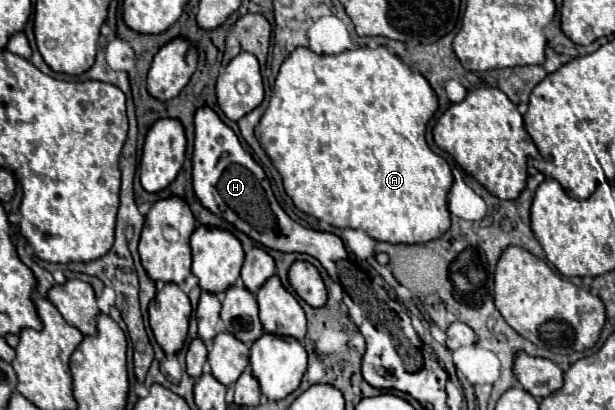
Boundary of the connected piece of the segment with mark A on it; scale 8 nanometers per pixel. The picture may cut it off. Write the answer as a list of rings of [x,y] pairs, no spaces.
[[[384,46],[356,48],[356,50],[334,54],[334,56],[314,54],[308,48],[296,48],[280,66],[270,104],[268,104],[260,124],[256,126],[256,138],[262,144],[268,158],[272,160],[272,164],[276,166],[276,170],[280,172],[280,176],[284,180],[284,190],[292,198],[292,202],[296,204],[298,210],[314,216],[316,220],[328,222],[336,228],[364,230],[374,240],[382,240],[382,242],[390,242],[390,244],[420,244],[420,242],[430,242],[434,238],[440,238],[450,228],[450,212],[448,212],[446,196],[448,196],[448,190],[450,190],[454,178],[452,178],[448,162],[442,156],[434,154],[424,138],[426,124],[432,118],[432,114],[436,112],[436,108],[438,108],[438,98],[436,98],[434,90],[430,90],[430,84],[426,82],[426,78],[422,78],[422,74],[418,74],[416,70],[412,70],[410,66],[400,62],[400,58],[390,54]]]

